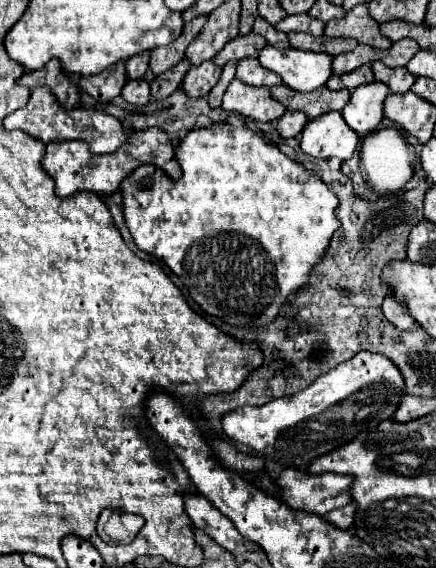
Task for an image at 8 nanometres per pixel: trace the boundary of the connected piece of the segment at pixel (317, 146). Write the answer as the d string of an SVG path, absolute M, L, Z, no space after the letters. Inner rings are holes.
M339 111L323 113L323 117L307 121L301 133L303 153L317 159L339 157L345 161L355 153L357 143L359 135L343 121Z

